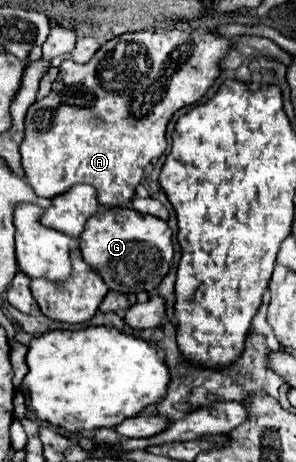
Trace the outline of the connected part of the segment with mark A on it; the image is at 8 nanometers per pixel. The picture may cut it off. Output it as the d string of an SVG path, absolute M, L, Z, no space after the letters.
M149 28L127 32L105 42L87 64L63 60L53 90L43 100L37 100L27 110L25 118L21 164L35 194L43 196L43 190L69 190L75 184L91 184L103 206L123 206L131 202L137 184L143 180L143 168L157 160L167 148L167 122L179 108L195 104L207 92L219 76L221 58L229 50L231 40L209 30L187 34L169 28Z

